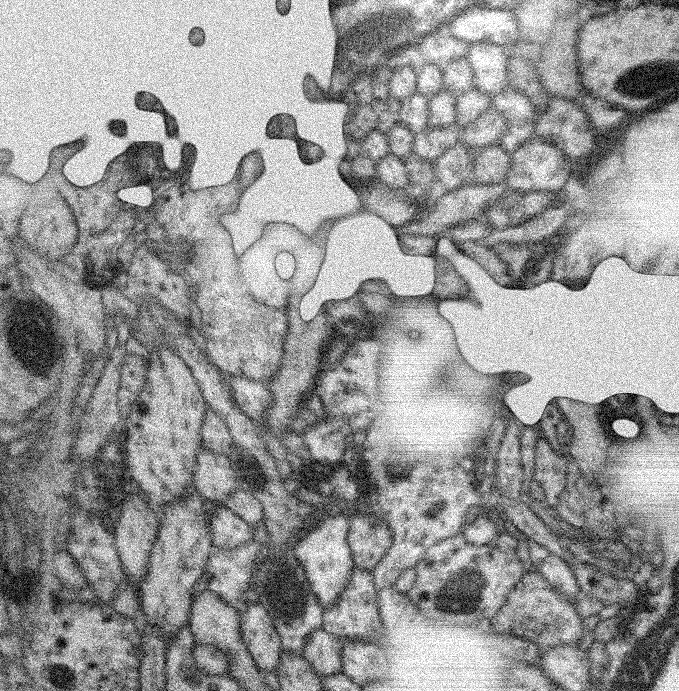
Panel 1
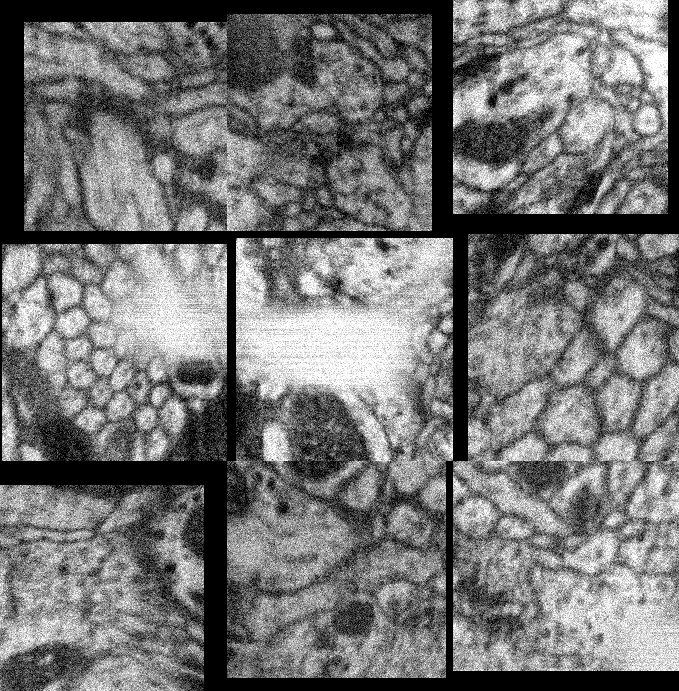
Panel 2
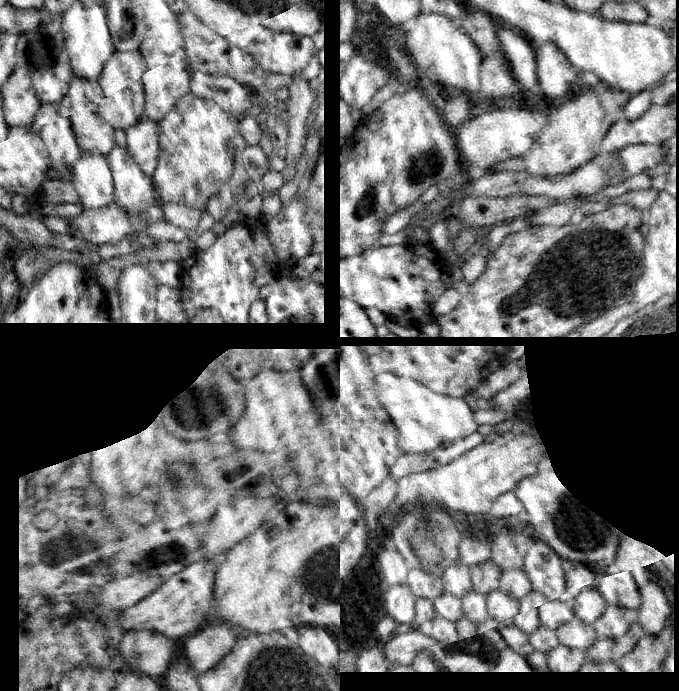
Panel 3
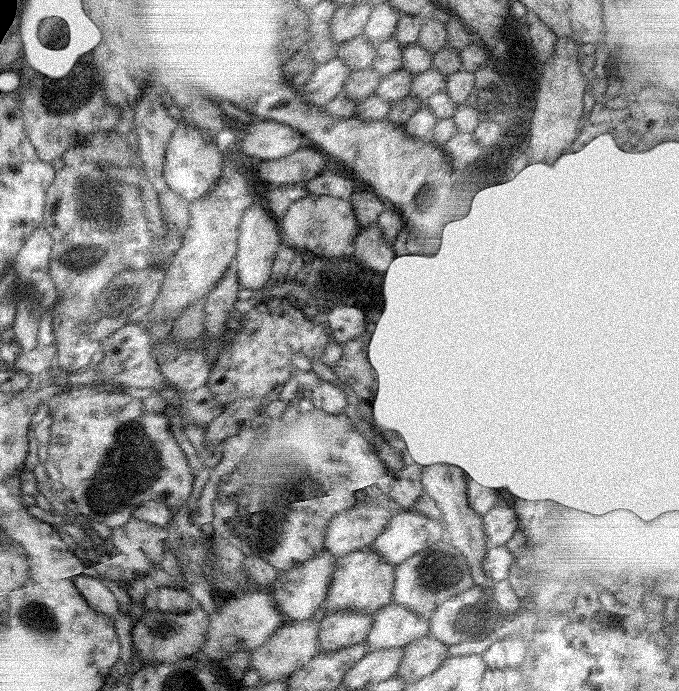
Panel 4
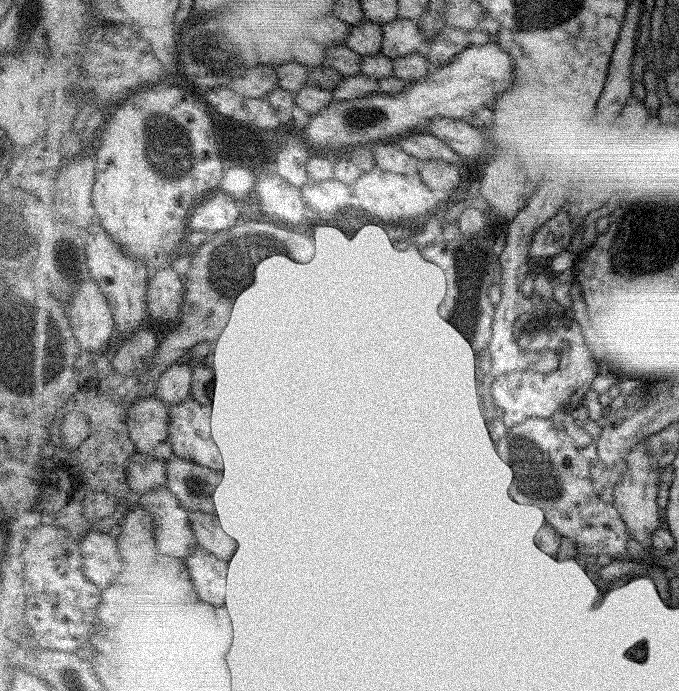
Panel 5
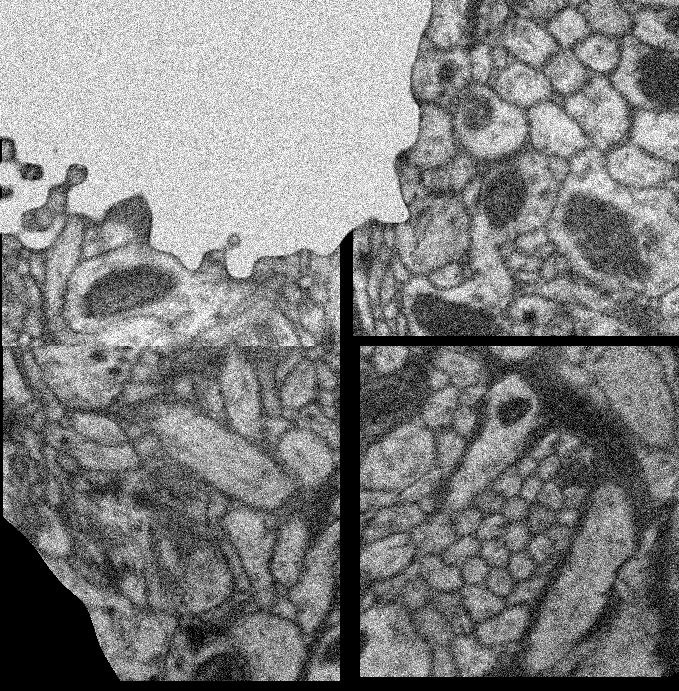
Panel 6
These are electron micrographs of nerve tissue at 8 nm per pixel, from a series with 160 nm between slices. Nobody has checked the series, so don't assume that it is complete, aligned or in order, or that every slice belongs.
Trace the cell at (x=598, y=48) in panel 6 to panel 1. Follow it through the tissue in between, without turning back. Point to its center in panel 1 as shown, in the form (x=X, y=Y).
(x=327, y=655)

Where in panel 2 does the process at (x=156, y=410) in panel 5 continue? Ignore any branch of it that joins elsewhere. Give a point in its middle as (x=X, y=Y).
(x=477, y=514)

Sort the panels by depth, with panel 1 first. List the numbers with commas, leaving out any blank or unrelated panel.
1, 6, 4, 2, 3, 5

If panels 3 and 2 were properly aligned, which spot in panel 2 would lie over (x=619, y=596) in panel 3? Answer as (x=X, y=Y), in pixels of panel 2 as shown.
(x=35, y=323)

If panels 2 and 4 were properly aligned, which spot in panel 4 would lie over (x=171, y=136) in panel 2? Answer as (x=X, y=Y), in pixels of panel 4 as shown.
(x=201, y=105)

